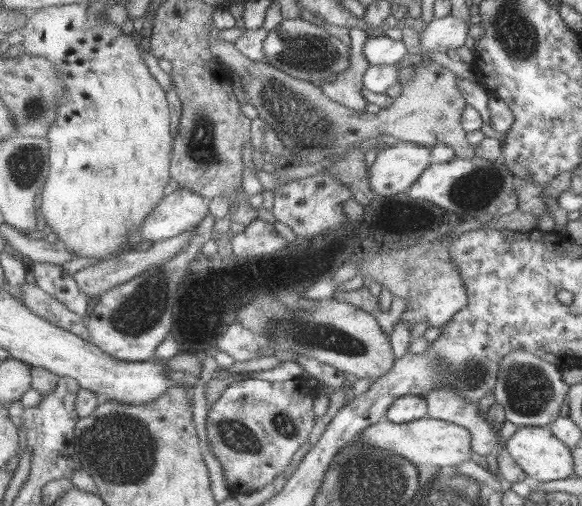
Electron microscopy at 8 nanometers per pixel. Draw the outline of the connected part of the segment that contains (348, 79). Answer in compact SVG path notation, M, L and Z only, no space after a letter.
M349 28L350 57L349 68L337 73L333 82L322 81L319 83L323 93L333 101L349 109L363 112L367 104L361 95L361 76L367 69L368 63L362 54L362 45L367 37L365 31Z

